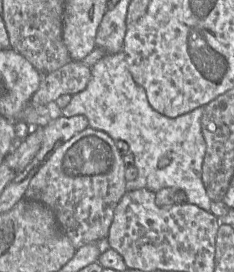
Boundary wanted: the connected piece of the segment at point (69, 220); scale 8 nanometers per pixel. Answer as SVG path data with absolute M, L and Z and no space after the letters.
M88 126L58 147L31 179L24 198L43 203L52 210L57 223L75 249L107 237L114 210L126 192L125 163L115 140Z

